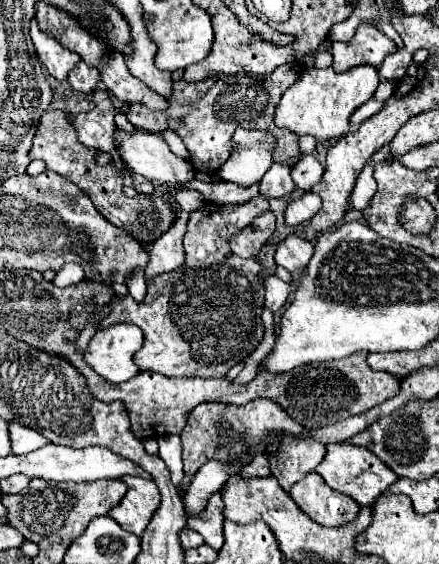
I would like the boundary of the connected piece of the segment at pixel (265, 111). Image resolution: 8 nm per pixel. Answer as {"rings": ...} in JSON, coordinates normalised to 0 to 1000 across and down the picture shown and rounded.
{"rings":[[[638,117],[620,131],[610,131],[610,138],[583,138],[583,131],[538,131],[538,135],[492,135],[446,149],[410,142],[396,145],[396,163],[383,177],[387,184],[383,195],[360,199],[323,184],[301,184],[292,213],[310,227],[333,230],[392,227],[433,266],[442,298],[456,305],[492,305],[515,287],[528,270],[528,238],[542,223],[615,234],[633,252],[629,284],[665,298],[688,277],[679,266],[679,241],[665,238],[661,230],[620,230],[620,209],[642,167],[683,138],[688,128],[692,128],[688,117]]]}

